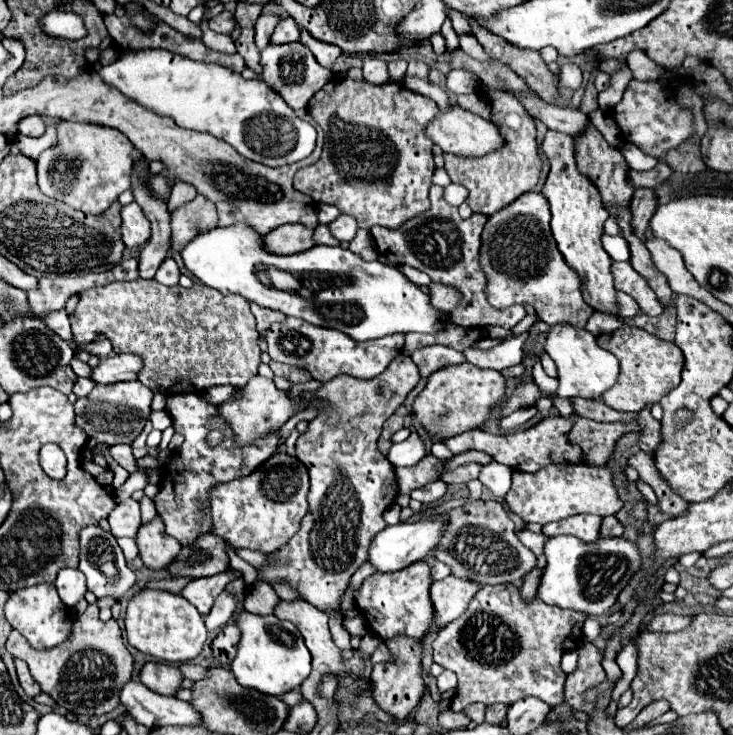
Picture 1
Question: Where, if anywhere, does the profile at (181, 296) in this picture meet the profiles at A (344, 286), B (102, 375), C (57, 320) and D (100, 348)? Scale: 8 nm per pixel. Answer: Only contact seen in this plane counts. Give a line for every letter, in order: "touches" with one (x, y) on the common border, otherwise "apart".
A: touches (224, 293)
B: touches (137, 355)
C: touches (71, 331)
D: touches (111, 344)

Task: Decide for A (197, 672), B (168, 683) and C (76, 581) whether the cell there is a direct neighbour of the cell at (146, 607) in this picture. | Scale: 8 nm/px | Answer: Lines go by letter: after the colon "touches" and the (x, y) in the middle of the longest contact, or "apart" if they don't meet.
A: touches (184, 662)
B: touches (167, 662)
C: apart

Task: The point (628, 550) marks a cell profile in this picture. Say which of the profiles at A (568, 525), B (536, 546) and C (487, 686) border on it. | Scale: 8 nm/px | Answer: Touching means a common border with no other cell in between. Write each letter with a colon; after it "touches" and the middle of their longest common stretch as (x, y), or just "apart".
A: touches (575, 537)
B: touches (543, 544)
C: touches (561, 607)

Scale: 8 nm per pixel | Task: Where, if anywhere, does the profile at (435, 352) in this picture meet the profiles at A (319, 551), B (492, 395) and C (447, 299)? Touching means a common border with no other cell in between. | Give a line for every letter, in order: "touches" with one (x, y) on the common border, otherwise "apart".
A: touches (415, 365)
B: touches (446, 366)
C: apart

